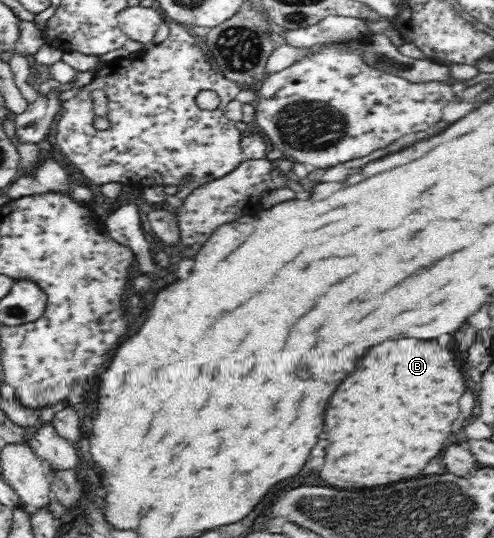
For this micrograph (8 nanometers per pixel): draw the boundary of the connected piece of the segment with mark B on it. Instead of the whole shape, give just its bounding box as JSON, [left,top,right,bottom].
[321,338,467,486]

